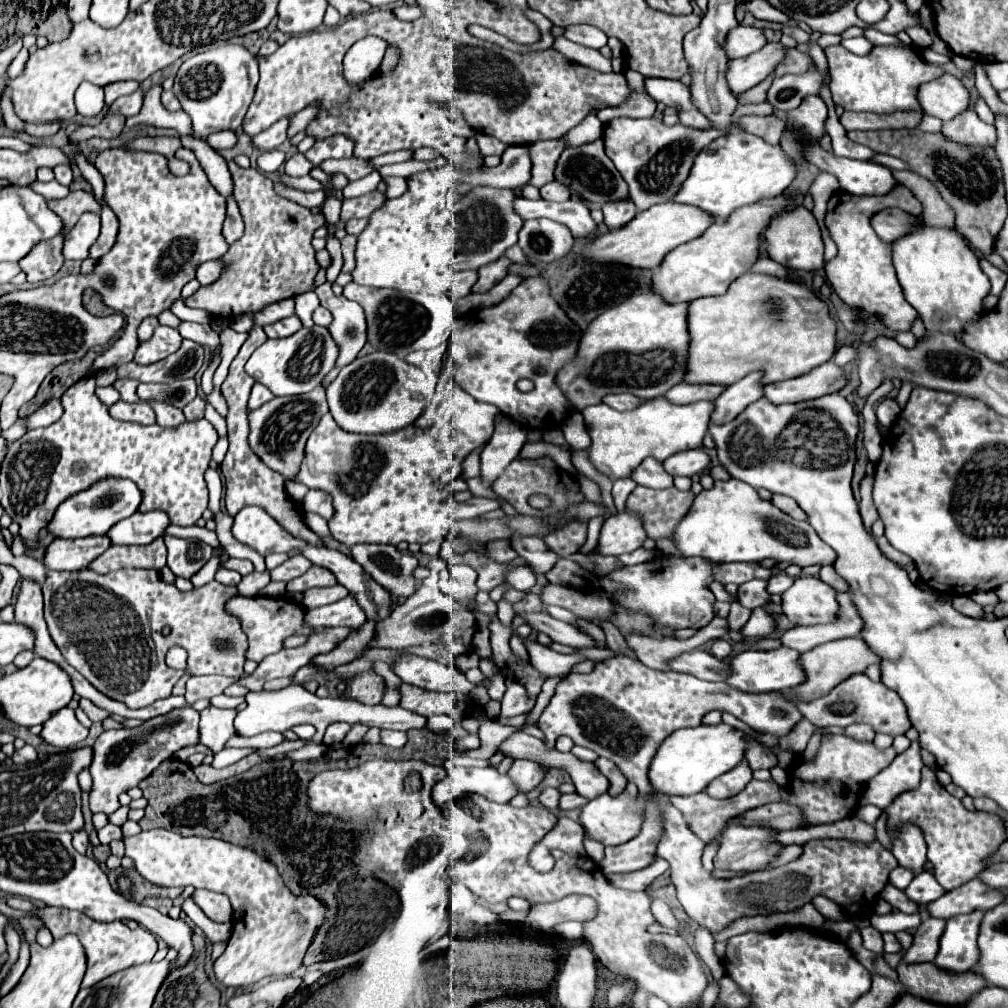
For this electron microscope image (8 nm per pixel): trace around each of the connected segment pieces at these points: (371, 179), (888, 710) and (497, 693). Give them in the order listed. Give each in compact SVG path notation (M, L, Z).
M374 170L374 172L370 172L366 178L360 178L360 180L350 182L350 184L342 190L342 192L344 192L344 198L354 198L354 196L368 194L368 192L376 190L376 186L378 186L378 182L380 182L380 180L382 180L380 172L378 172L378 170Z
M852 674L848 680L840 682L828 696L822 696L810 704L800 702L798 710L806 720L810 720L814 726L820 726L820 728L824 726L846 728L854 722L860 722L860 724L872 726L874 732L882 732L892 738L898 734L906 734L912 728L906 714L906 706L900 700L900 696L888 690L882 682L872 682L866 674Z
M498 672L498 674L496 674L496 678L492 678L490 688L488 688L490 698L492 698L492 700L502 700L504 690L506 690L506 686L504 686L504 676L502 676L502 672Z

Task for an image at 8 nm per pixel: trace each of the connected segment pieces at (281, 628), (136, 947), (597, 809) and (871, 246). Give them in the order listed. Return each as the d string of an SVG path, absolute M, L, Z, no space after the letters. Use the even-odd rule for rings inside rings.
M232 596L226 602L226 612L230 612L232 616L236 616L240 620L240 626L244 630L244 634L248 636L248 650L246 650L246 658L260 662L264 656L274 654L278 650L282 650L282 644L288 636L296 634L304 624L304 616L306 616L306 608L288 598L288 596L276 596L276 598L268 598L268 596Z
M48 906L40 912L34 914L34 918L42 920L42 924L50 930L53 937L59 938L59 932L74 932L82 946L84 946L84 952L86 952L86 974L84 974L84 980L82 980L82 986L88 988L88 986L94 986L96 982L100 982L102 978L114 974L114 972L120 972L124 968L130 968L130 966L136 966L136 964L144 964L148 960L152 960L152 956L156 954L156 938L144 930L144 928L136 928L136 930L130 930L124 922L98 922L98 920L92 920L88 916L84 916L82 912L76 912L76 910L68 910L68 908L54 908L54 906Z
M628 782L626 790L619 796L600 794L594 800L586 802L580 808L580 824L584 826L586 834L592 840L602 842L604 846L618 846L618 844L624 844L628 840L632 840L640 832L640 826L644 822L644 818L640 814L636 814L638 812L636 802L634 802L636 792L638 792L637 786L632 782Z
M896 186L890 194L886 196L850 196L850 194L834 194L828 200L828 212L824 218L824 226L830 234L830 238L838 246L838 254L834 260L830 260L824 266L826 280L832 284L834 292L844 300L848 306L860 310L866 316L880 316L884 324L890 328L886 336L892 336L896 330L910 330L910 322L918 316L918 312L904 300L902 286L896 278L894 266L892 266L892 248L890 244L880 242L876 232L870 226L870 216L880 210L896 206L906 210L908 214L920 214L922 206L920 202L912 196L912 192L904 186ZM836 198L836 206L834 206Z

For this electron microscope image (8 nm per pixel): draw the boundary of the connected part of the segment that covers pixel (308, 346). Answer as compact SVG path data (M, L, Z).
M312 326L300 328L288 338L266 340L258 346L246 362L246 372L260 384L268 386L274 396L298 396L310 392L316 384L324 380L324 376L334 368L338 358L338 346L330 336L328 328Z

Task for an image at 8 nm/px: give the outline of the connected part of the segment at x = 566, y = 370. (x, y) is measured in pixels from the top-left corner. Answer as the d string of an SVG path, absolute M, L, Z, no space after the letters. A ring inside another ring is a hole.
M648 292L632 296L614 308L600 314L588 330L582 332L576 356L564 364L556 374L556 384L570 402L570 412L582 412L590 404L600 404L606 394L630 392L642 400L654 400L664 396L668 388L682 382L686 372L686 350L688 350L688 330L686 330L686 310L688 304L664 304L660 296Z

